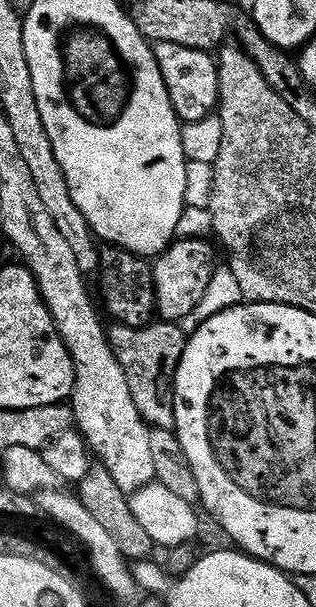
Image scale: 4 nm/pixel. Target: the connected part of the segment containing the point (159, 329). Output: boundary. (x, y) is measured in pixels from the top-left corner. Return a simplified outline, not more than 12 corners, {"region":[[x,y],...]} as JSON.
{"region":[[115,323],[111,352],[148,428],[175,426],[180,324]]}

